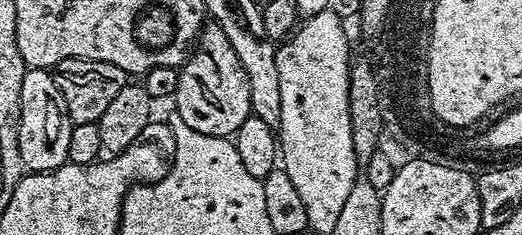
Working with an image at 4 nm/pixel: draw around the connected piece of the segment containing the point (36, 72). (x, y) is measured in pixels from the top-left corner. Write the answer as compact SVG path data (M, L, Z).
M28 68L21 83L19 108L19 150L24 170L32 173L52 173L68 164L71 120L65 111L65 99L57 87L54 76L46 69Z

